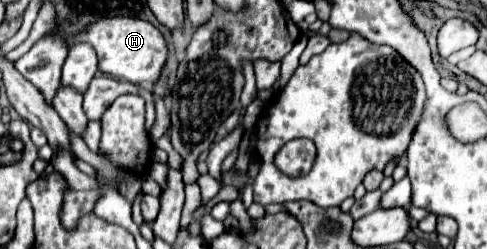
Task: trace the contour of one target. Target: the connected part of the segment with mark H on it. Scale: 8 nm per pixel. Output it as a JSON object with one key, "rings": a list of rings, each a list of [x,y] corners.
{"rings":[[[116,16],[116,18],[98,20],[96,24],[88,26],[80,36],[76,36],[76,40],[72,42],[76,44],[78,40],[88,40],[88,44],[92,44],[92,48],[98,54],[100,70],[104,74],[114,76],[114,78],[124,78],[128,82],[140,82],[140,84],[154,86],[168,60],[168,44],[162,32],[150,22],[138,20],[138,18]]]}

